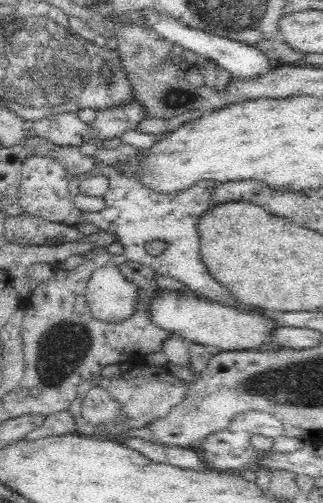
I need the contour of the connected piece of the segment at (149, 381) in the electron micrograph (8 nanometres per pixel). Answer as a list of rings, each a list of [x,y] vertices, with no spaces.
[[[140,367],[133,368],[119,377],[105,375],[99,376],[92,381],[95,385],[103,387],[106,391],[109,391],[114,400],[119,403],[119,409],[121,409],[127,416],[126,420],[117,424],[89,424],[82,418],[80,409],[82,407],[82,399],[76,397],[69,410],[76,422],[75,433],[77,435],[86,434],[86,436],[97,438],[101,438],[101,435],[117,437],[123,435],[123,432],[131,430],[131,428],[143,428],[145,424],[155,420],[155,418],[163,418],[167,416],[173,406],[179,404],[183,400],[188,387],[187,381],[171,375],[171,373],[166,370],[156,371],[150,374],[149,372],[142,370]]]

